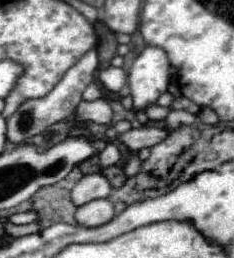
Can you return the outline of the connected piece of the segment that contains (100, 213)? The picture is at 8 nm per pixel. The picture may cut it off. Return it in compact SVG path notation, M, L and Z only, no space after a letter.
M94 199L76 209L76 223L82 227L100 227L114 217L114 205L108 199Z

